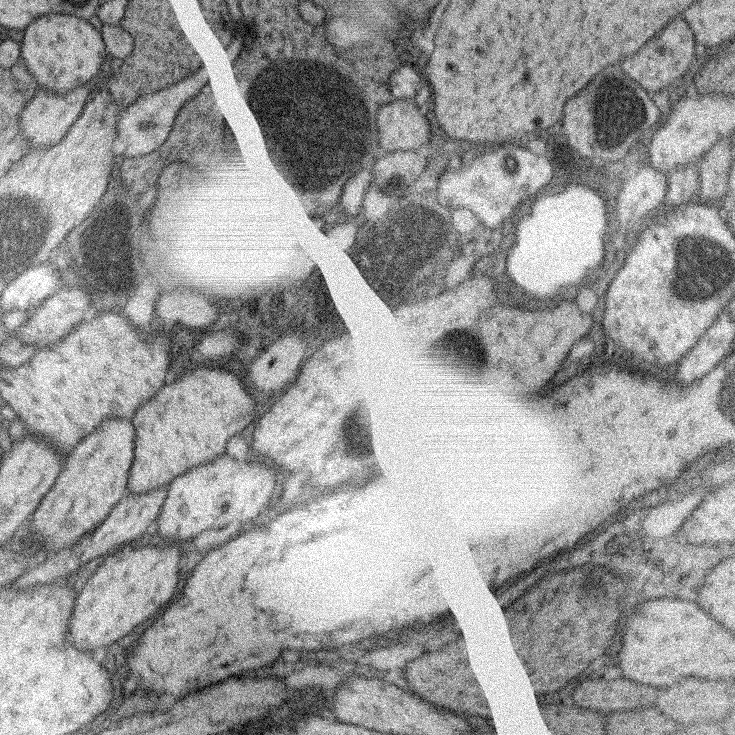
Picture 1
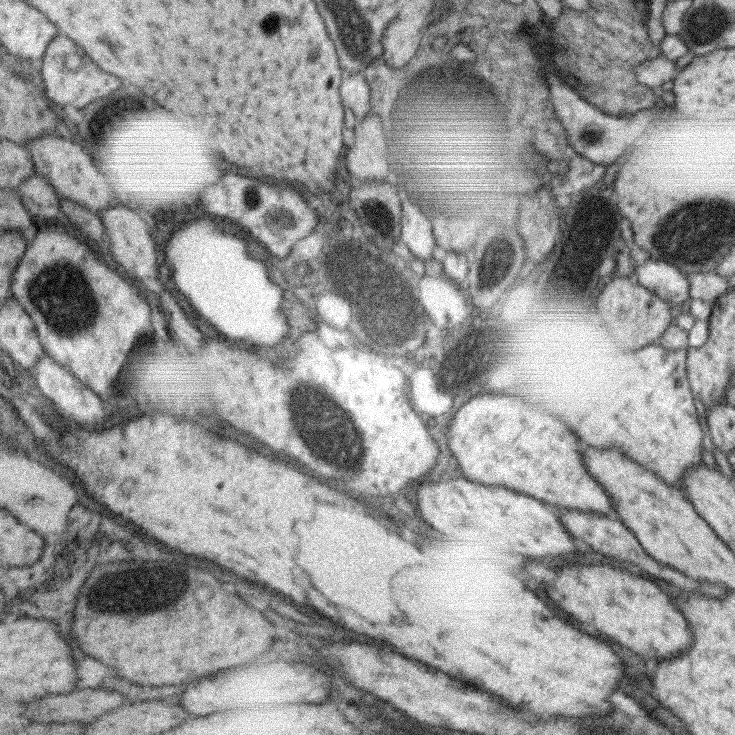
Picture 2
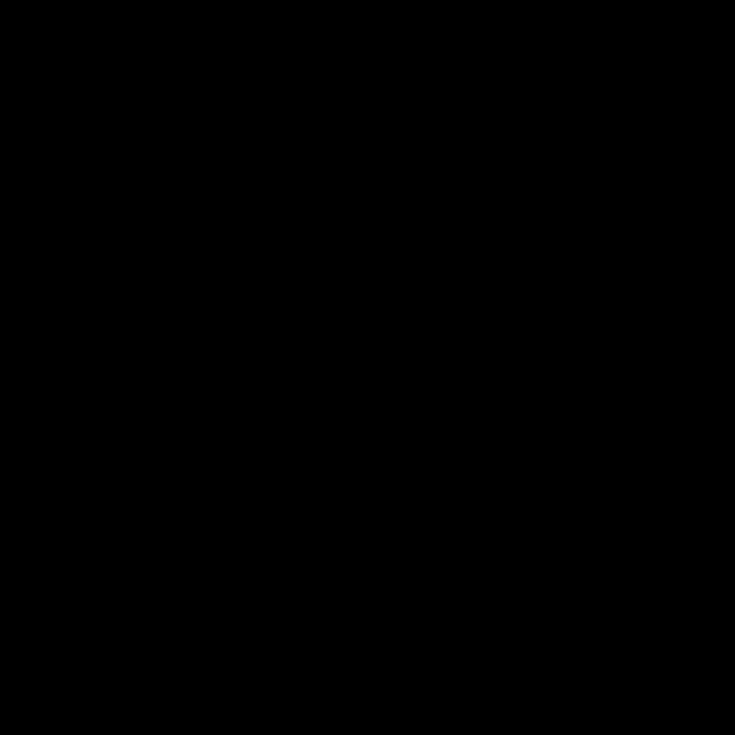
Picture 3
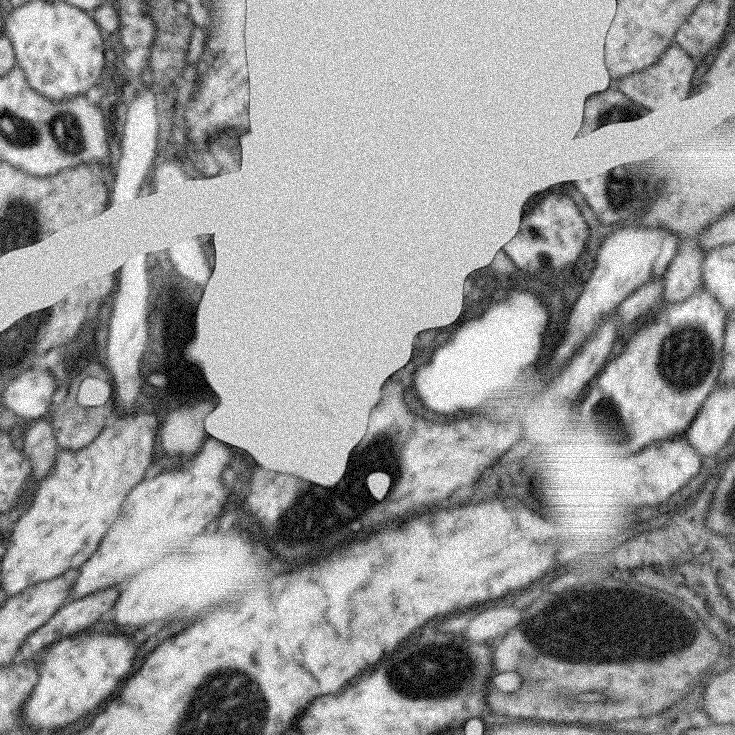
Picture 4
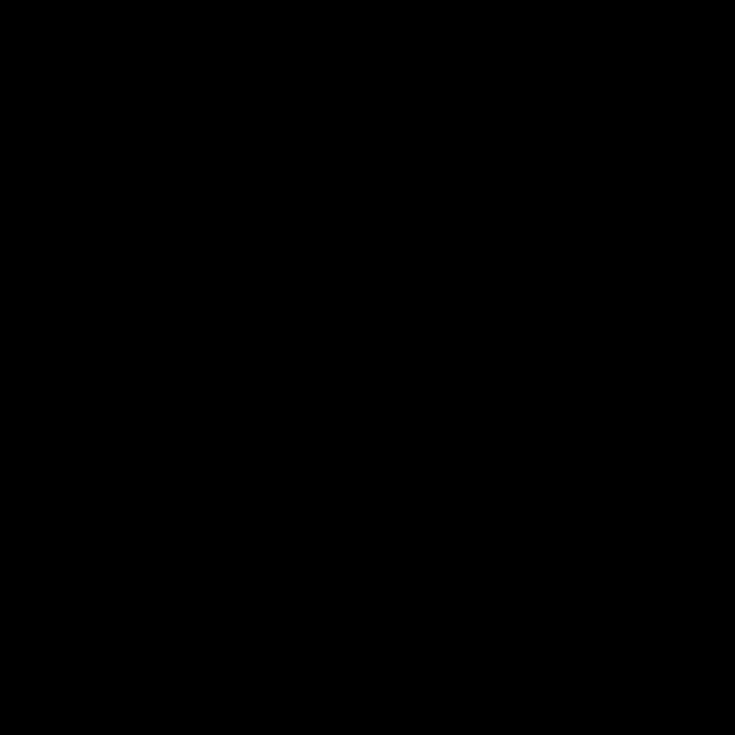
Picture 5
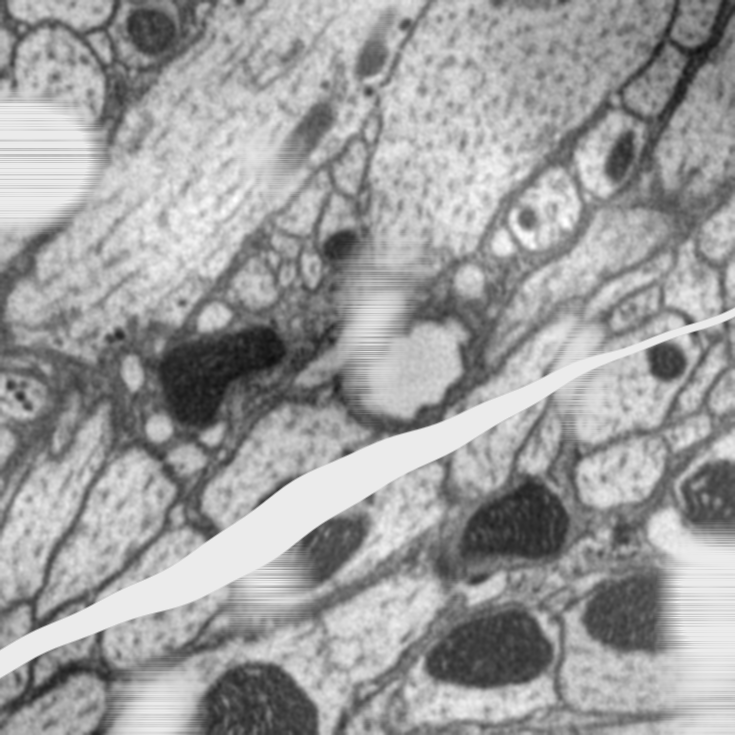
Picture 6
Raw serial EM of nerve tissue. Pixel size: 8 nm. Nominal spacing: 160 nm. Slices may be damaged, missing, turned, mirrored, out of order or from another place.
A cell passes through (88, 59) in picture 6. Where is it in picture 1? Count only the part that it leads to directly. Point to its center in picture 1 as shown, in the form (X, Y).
(66, 53)

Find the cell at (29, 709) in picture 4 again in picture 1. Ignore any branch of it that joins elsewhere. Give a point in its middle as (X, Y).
(124, 592)

